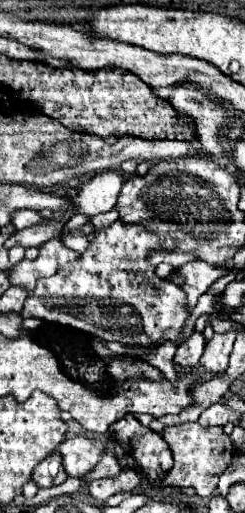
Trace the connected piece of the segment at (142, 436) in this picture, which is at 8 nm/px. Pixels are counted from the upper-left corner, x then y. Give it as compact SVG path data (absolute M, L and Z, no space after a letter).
M123 417L113 423L113 437L117 437L121 445L131 445L133 459L153 485L157 485L157 473L173 465L173 457L169 457L161 435L145 429L135 417Z

